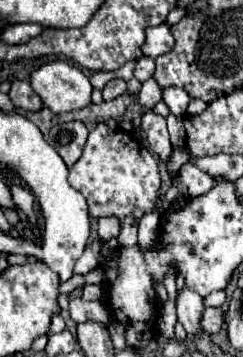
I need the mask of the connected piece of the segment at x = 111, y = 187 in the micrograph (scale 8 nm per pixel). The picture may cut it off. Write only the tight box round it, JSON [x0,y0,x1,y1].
[68,124,160,220]

